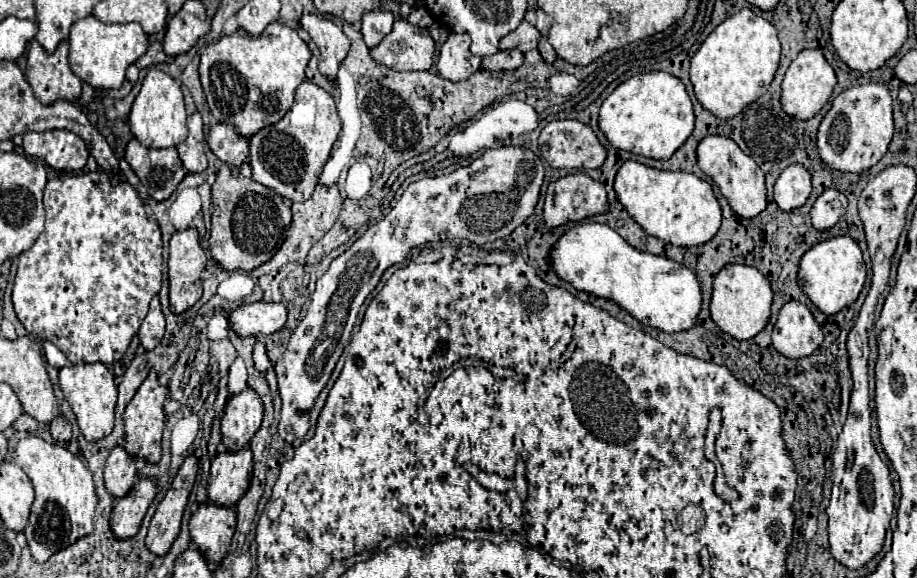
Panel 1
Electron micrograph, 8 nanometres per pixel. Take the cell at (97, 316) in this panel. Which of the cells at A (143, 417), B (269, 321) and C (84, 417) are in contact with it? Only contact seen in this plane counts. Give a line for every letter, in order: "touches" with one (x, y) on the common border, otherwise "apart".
A: apart
B: apart
C: touches (93, 362)

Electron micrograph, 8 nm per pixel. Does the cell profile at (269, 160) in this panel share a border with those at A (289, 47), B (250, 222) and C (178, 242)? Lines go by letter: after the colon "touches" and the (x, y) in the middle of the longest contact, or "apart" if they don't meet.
A: touches (285, 112)
B: touches (262, 183)
C: apart

